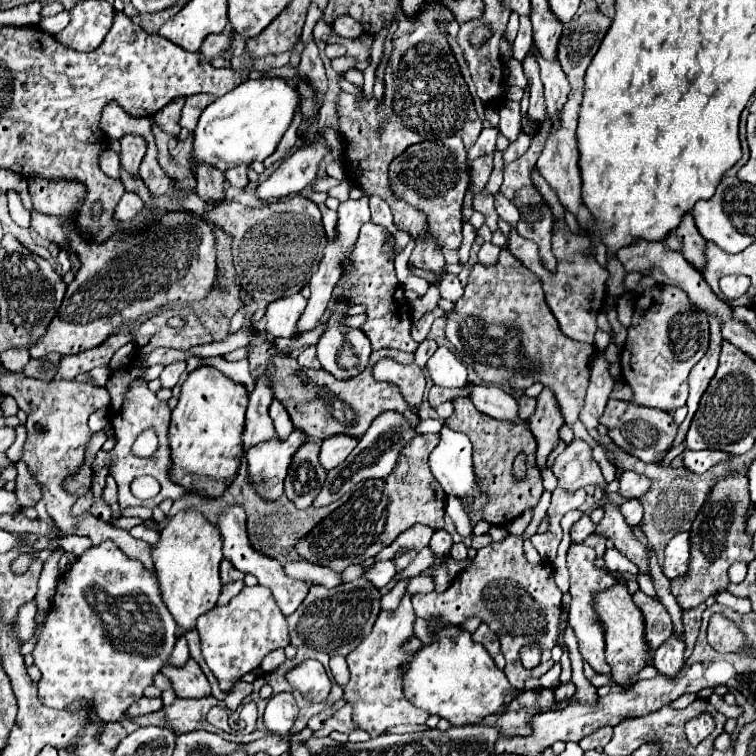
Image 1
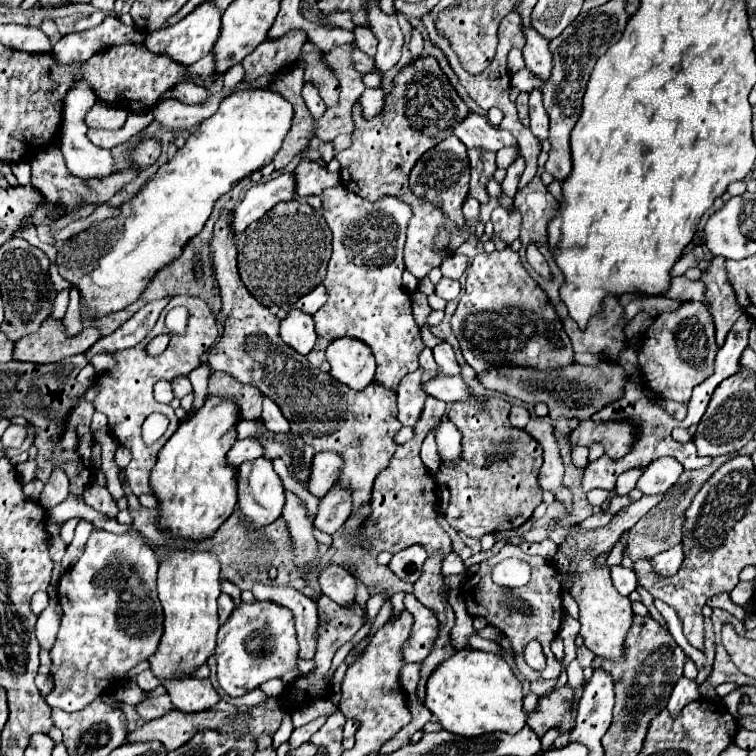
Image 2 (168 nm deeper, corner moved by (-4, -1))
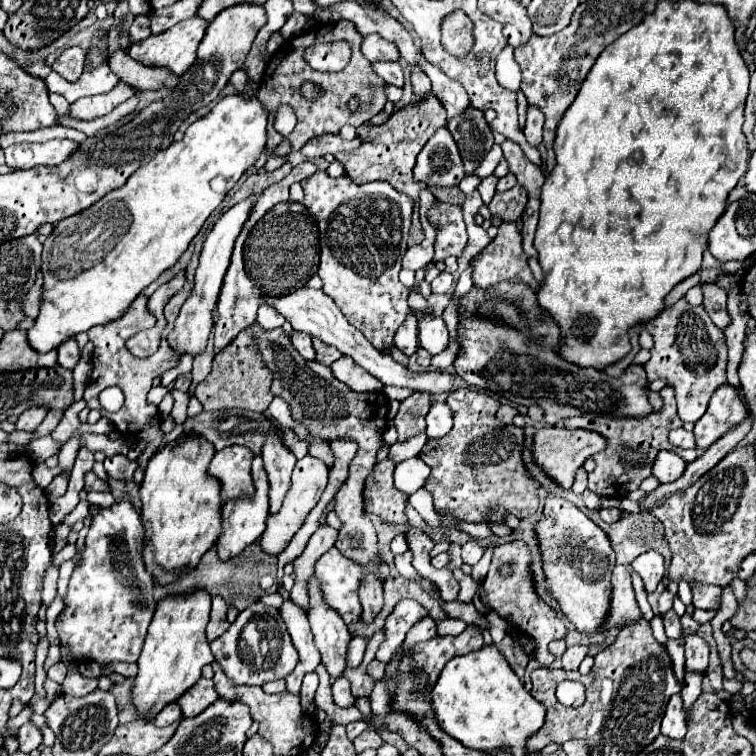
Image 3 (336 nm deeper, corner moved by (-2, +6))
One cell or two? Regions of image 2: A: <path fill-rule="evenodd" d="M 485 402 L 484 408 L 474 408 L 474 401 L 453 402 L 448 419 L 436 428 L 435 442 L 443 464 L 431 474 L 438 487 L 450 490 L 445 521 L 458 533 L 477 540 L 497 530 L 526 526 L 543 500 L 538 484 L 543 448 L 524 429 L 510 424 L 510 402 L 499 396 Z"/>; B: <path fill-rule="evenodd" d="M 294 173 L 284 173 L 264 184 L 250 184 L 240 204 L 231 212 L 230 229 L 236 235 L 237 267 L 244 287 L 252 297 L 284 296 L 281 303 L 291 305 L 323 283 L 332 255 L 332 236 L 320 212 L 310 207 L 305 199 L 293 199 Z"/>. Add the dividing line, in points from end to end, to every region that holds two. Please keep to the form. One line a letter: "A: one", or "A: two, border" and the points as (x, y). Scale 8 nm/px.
A: two, border (448, 419), (456, 426), (461, 436), (461, 451), (459, 456), (453, 461), (443, 464)
B: two, border (292, 199), (279, 201), (241, 234), (236, 236)

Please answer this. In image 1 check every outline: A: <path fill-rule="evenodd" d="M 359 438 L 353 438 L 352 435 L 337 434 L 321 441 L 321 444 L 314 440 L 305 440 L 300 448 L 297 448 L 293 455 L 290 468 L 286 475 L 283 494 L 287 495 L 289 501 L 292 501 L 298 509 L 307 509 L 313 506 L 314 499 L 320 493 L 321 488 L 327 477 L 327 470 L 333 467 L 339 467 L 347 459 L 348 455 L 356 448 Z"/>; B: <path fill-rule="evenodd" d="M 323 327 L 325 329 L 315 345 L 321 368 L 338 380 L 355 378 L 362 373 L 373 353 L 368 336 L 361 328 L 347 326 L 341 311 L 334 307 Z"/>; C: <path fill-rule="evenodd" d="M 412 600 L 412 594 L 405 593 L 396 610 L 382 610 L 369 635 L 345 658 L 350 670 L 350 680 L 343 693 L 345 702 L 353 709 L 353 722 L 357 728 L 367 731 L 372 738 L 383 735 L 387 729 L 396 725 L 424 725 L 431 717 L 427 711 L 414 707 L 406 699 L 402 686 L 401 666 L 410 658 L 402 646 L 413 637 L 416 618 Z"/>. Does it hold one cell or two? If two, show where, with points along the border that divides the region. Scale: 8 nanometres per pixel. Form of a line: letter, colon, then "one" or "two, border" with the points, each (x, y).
A: two, border (321, 444), (318, 458), (320, 464), (326, 470)
B: one
C: one

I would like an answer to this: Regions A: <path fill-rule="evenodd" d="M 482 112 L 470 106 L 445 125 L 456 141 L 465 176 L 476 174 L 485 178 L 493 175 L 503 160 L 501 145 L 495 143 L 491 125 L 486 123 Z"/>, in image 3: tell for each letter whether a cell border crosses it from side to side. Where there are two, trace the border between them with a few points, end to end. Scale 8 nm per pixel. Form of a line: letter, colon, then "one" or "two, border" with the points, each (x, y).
A: two, border (495, 143), (481, 159), (475, 168), (475, 173)

